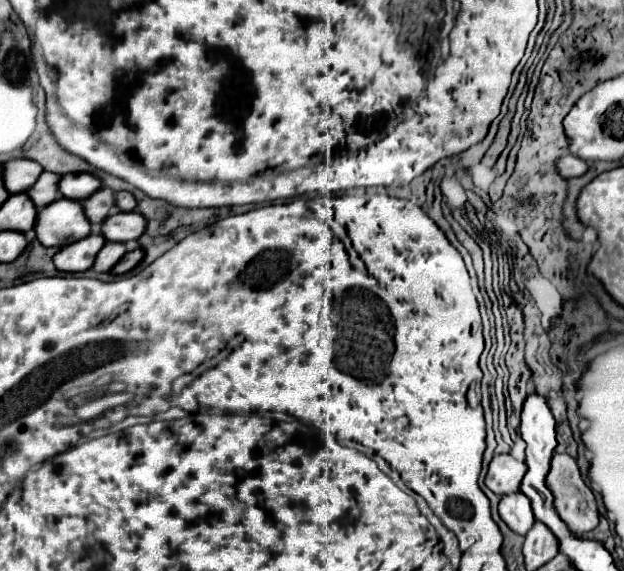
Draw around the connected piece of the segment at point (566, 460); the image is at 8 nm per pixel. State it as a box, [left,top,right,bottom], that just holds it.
[547,455,599,535]

